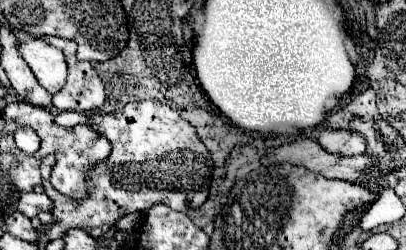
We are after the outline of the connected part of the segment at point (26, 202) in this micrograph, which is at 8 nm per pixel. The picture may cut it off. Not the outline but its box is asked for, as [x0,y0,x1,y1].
[16,192,50,218]

